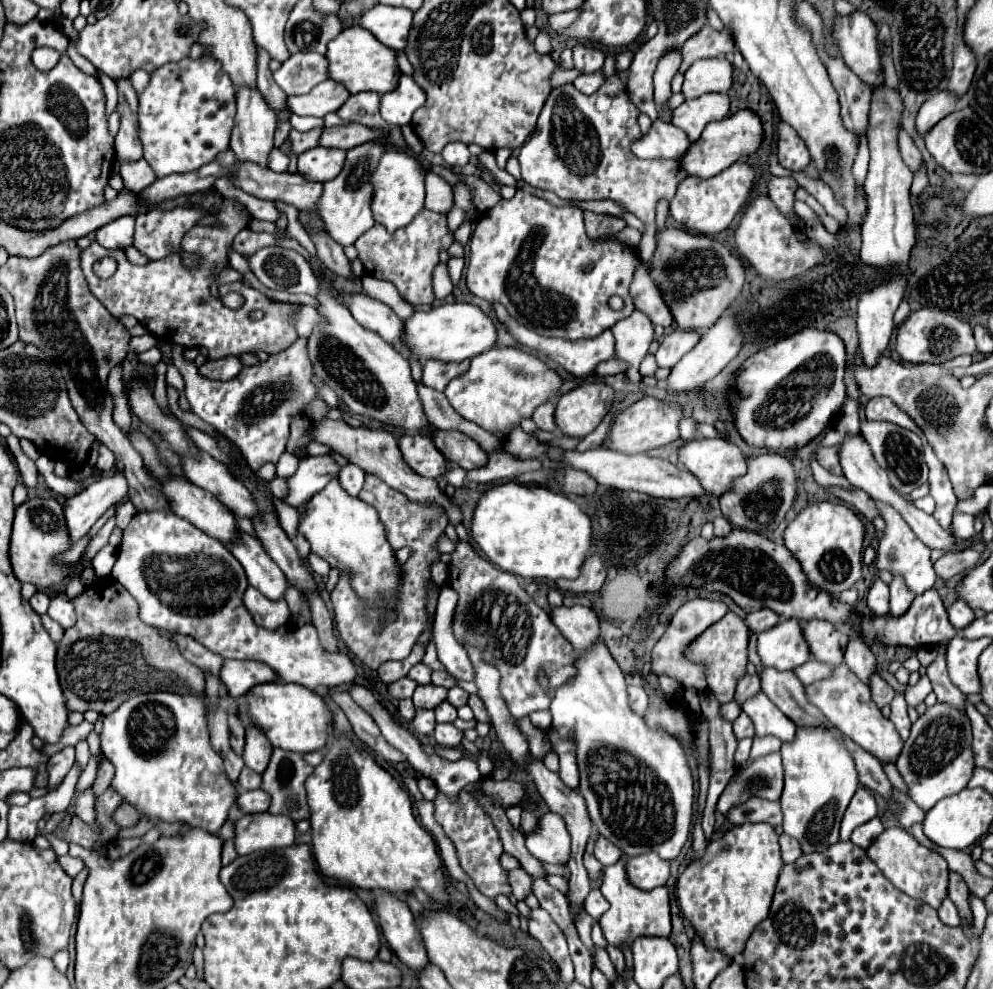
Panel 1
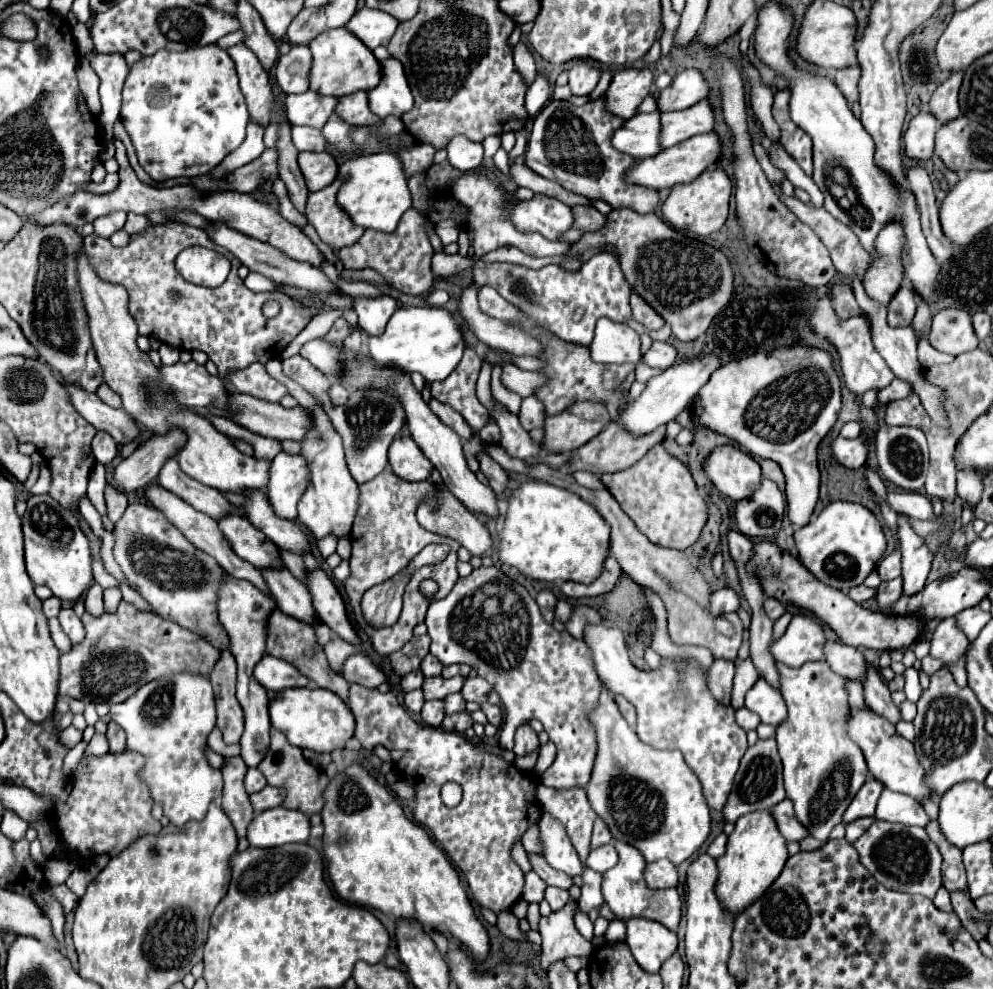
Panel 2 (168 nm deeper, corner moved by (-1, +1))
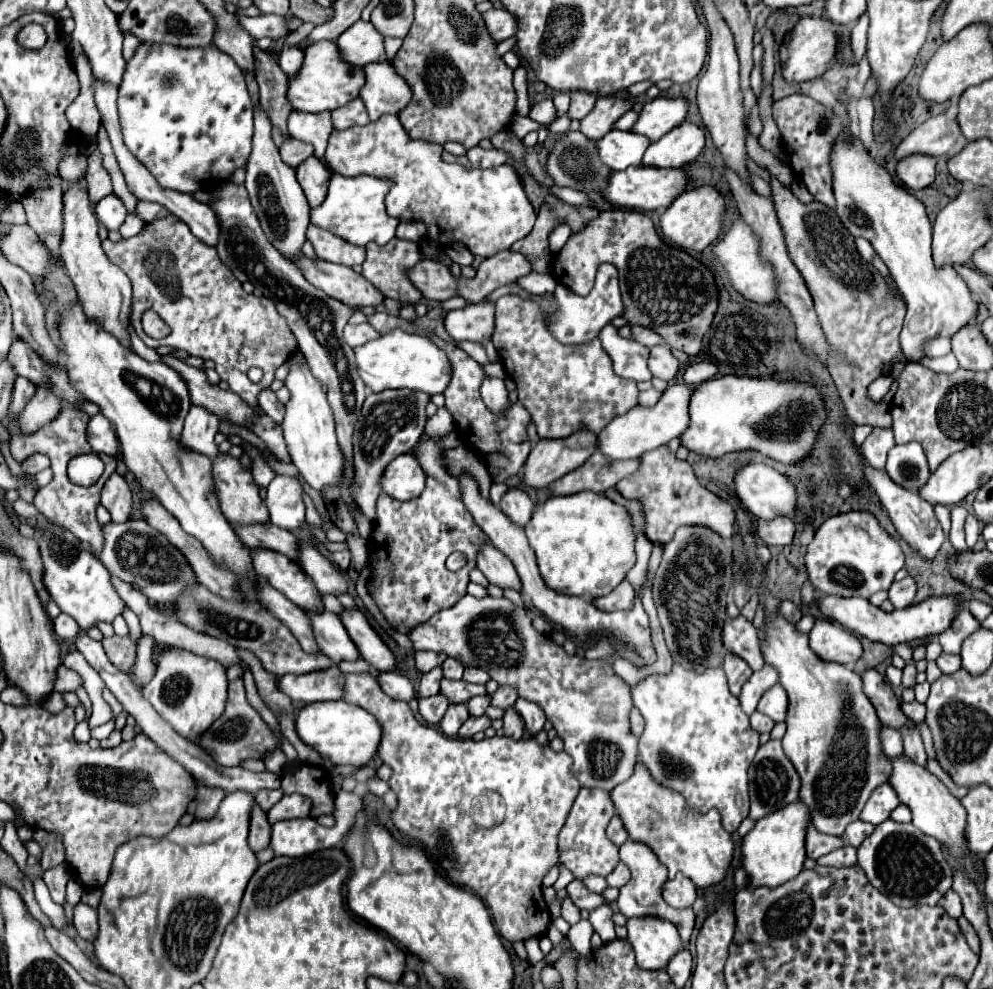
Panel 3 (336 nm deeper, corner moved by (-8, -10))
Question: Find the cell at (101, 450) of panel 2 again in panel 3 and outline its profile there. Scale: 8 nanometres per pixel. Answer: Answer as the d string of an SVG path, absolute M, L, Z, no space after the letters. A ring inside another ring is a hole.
M101 413L89 419L87 441L93 447L93 451L97 451L97 453L105 453L113 459L119 459L119 455L121 455L119 445L117 445L117 437L113 433L113 427L109 425L109 419Z

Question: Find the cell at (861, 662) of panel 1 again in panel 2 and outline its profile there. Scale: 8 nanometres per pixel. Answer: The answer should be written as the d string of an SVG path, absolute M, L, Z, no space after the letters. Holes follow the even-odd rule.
M868 666L866 678L862 682L864 686L864 696L866 696L866 704L870 706L872 712L876 712L878 716L884 716L890 724L898 724L902 720L898 706L892 702L890 698L890 690L886 686L886 682L880 678L878 670L874 666Z

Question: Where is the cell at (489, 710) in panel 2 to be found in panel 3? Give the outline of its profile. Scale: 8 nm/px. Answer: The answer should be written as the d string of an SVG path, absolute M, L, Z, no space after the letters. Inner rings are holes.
M509 707L509 709L505 711L505 715L503 715L503 731L505 731L505 735L511 737L511 739L521 739L523 733L525 733L523 721L521 721L519 713L517 713L513 707Z

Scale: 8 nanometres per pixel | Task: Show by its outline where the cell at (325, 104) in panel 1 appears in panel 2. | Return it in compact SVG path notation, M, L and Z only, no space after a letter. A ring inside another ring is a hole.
M312 90L302 94L290 94L284 100L286 116L292 126L312 126L318 130L322 130L322 126L328 122L336 102L336 98L314 94Z

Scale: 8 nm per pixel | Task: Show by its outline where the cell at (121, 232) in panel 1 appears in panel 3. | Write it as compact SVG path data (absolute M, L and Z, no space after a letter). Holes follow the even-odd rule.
M107 195L103 197L97 207L95 207L97 219L103 227L107 227L107 231L119 231L119 227L123 225L125 217L127 217L127 209L123 205L121 199L117 199L117 195Z

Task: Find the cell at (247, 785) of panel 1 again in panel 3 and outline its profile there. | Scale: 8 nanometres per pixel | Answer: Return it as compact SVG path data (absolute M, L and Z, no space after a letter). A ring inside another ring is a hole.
M261 789L255 793L255 803L263 809L263 811L269 811L279 799L283 797L283 791L281 789Z

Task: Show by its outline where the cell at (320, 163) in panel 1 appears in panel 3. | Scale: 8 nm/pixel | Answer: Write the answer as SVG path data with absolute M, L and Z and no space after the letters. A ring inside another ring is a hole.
M309 157L295 171L297 171L297 181L305 191L309 205L311 207L321 205L321 201L325 199L325 185L329 185L329 177L331 177L329 167L317 157Z

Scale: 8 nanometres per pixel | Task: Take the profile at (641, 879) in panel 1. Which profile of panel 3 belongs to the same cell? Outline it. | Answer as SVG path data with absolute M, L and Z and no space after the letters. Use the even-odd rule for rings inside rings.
M681 873L663 885L663 899L677 909L691 907L695 901L695 885Z

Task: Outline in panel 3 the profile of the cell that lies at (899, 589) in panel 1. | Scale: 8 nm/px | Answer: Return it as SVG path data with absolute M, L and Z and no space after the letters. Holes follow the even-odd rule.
M865 465L865 477L871 483L871 487L877 491L883 507L887 509L887 513L889 513L897 533L903 537L903 541L907 541L907 545L913 551L917 551L925 561L933 561L937 557L943 541L945 541L943 529L933 515L933 505L929 505L927 501L921 501L921 497L917 493L895 485L891 481L891 477L887 477L885 471L877 471L877 469L871 469L869 465Z

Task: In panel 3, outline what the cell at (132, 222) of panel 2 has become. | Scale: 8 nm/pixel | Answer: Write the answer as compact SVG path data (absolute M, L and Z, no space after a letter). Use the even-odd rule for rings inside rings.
M127 215L127 219L125 219L125 223L121 225L121 229L119 229L119 233L125 237L125 239L129 239L129 237L133 237L133 235L137 235L137 233L141 233L141 229L145 227L145 223L135 215Z

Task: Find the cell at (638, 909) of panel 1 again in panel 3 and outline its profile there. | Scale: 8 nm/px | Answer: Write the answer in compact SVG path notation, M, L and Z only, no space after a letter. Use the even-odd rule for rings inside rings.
M629 839L629 841L625 841L619 847L619 855L621 855L621 861L631 871L629 883L625 883L619 889L619 897L617 897L619 913L625 915L627 919L629 917L661 917L661 919L667 919L667 921L671 921L677 927L683 943L687 945L689 937L693 933L693 927L695 927L695 913L693 913L693 909L673 909L673 907L669 907L663 901L663 897L661 897L661 885L667 881L667 869L659 863L659 859L655 857L655 853L647 845Z

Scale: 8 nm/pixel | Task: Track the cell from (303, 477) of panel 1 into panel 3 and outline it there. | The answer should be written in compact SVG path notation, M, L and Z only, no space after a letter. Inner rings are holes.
M277 475L269 483L269 521L293 531L305 523L305 489L297 477Z

